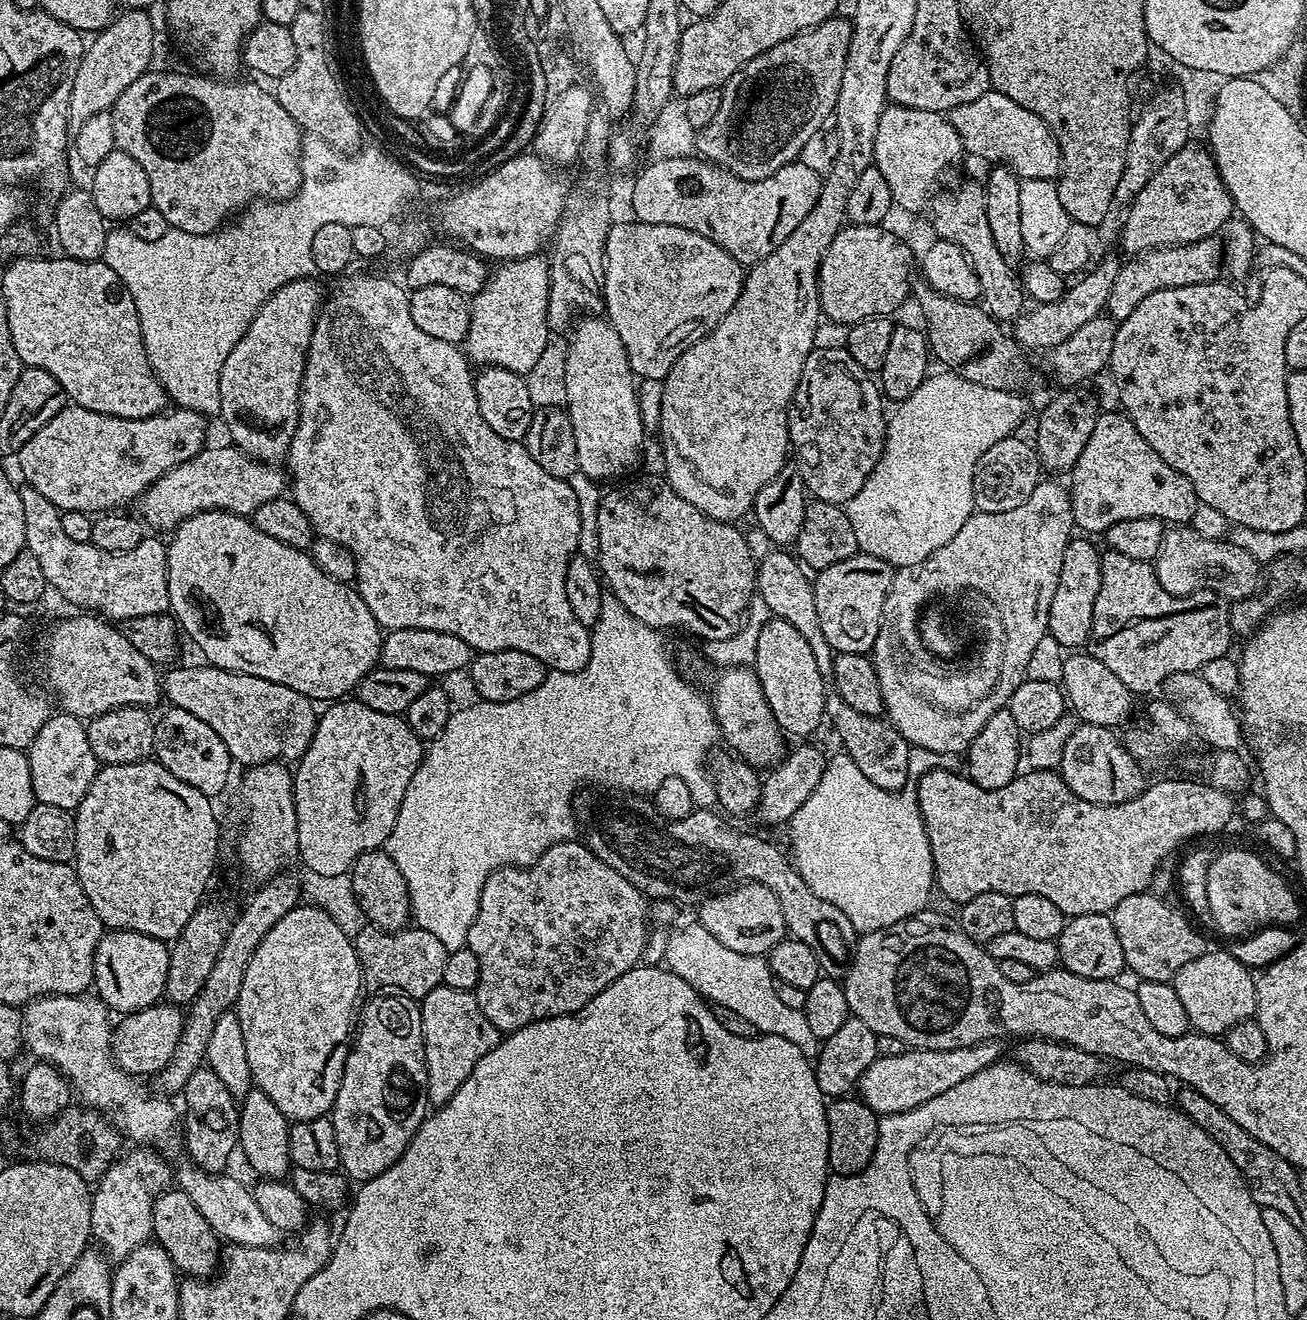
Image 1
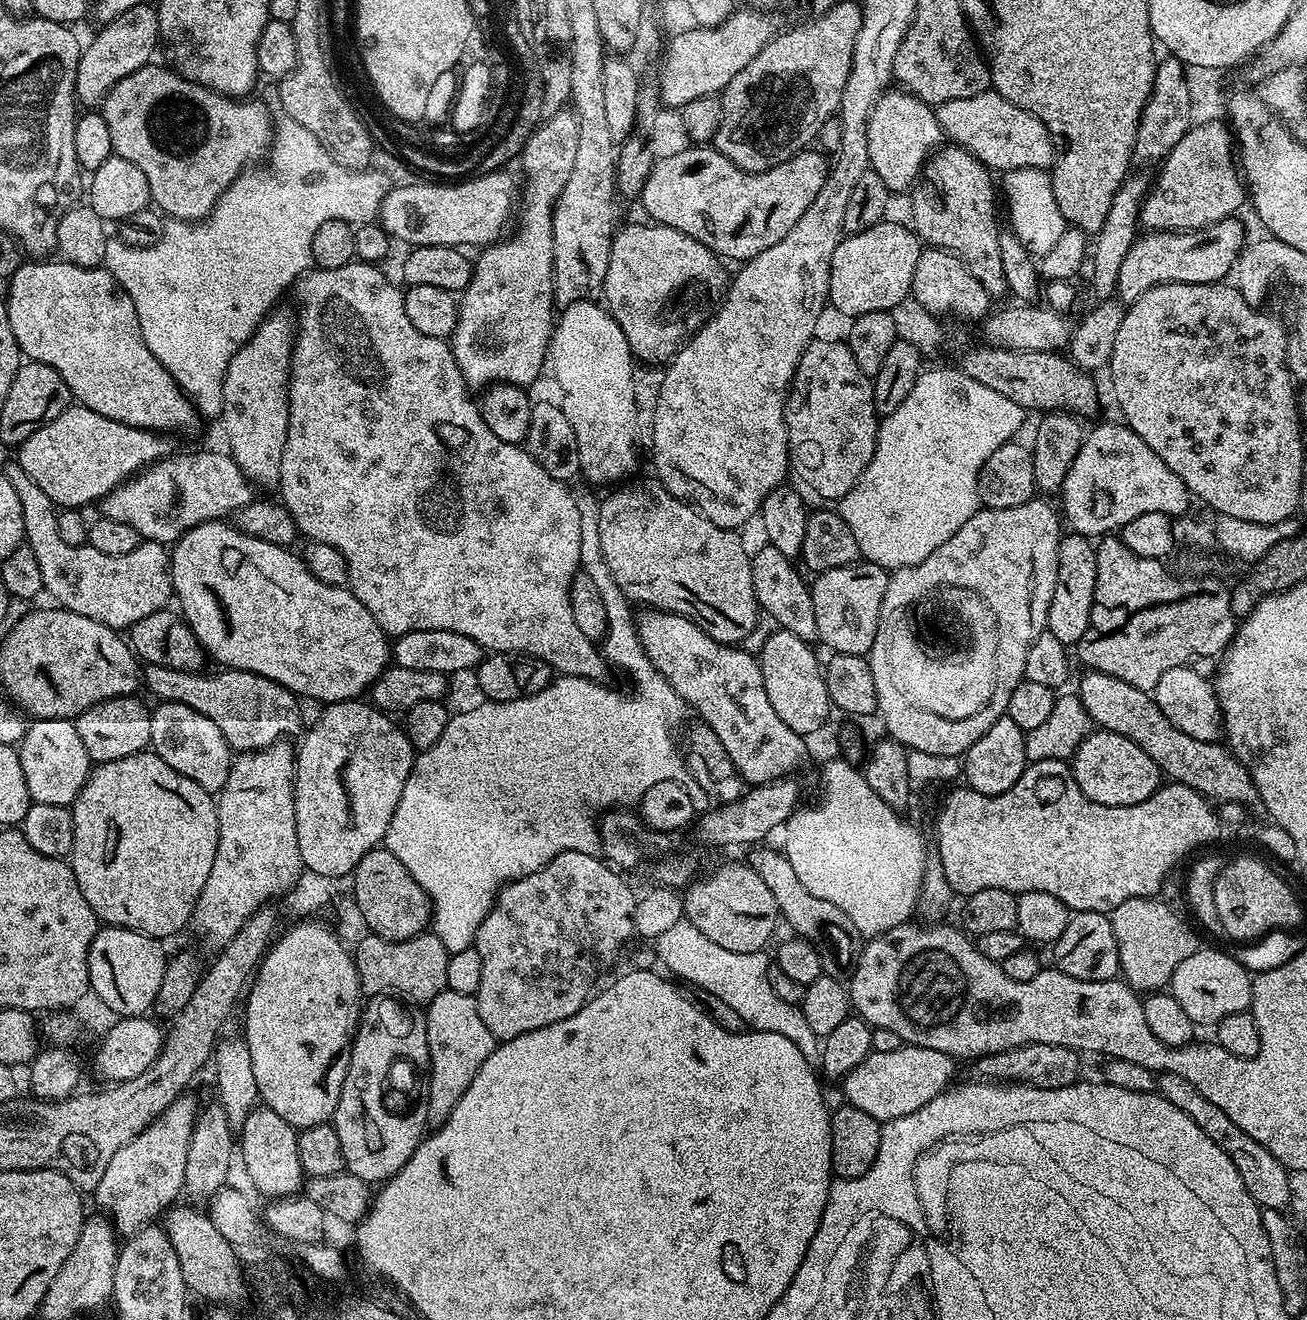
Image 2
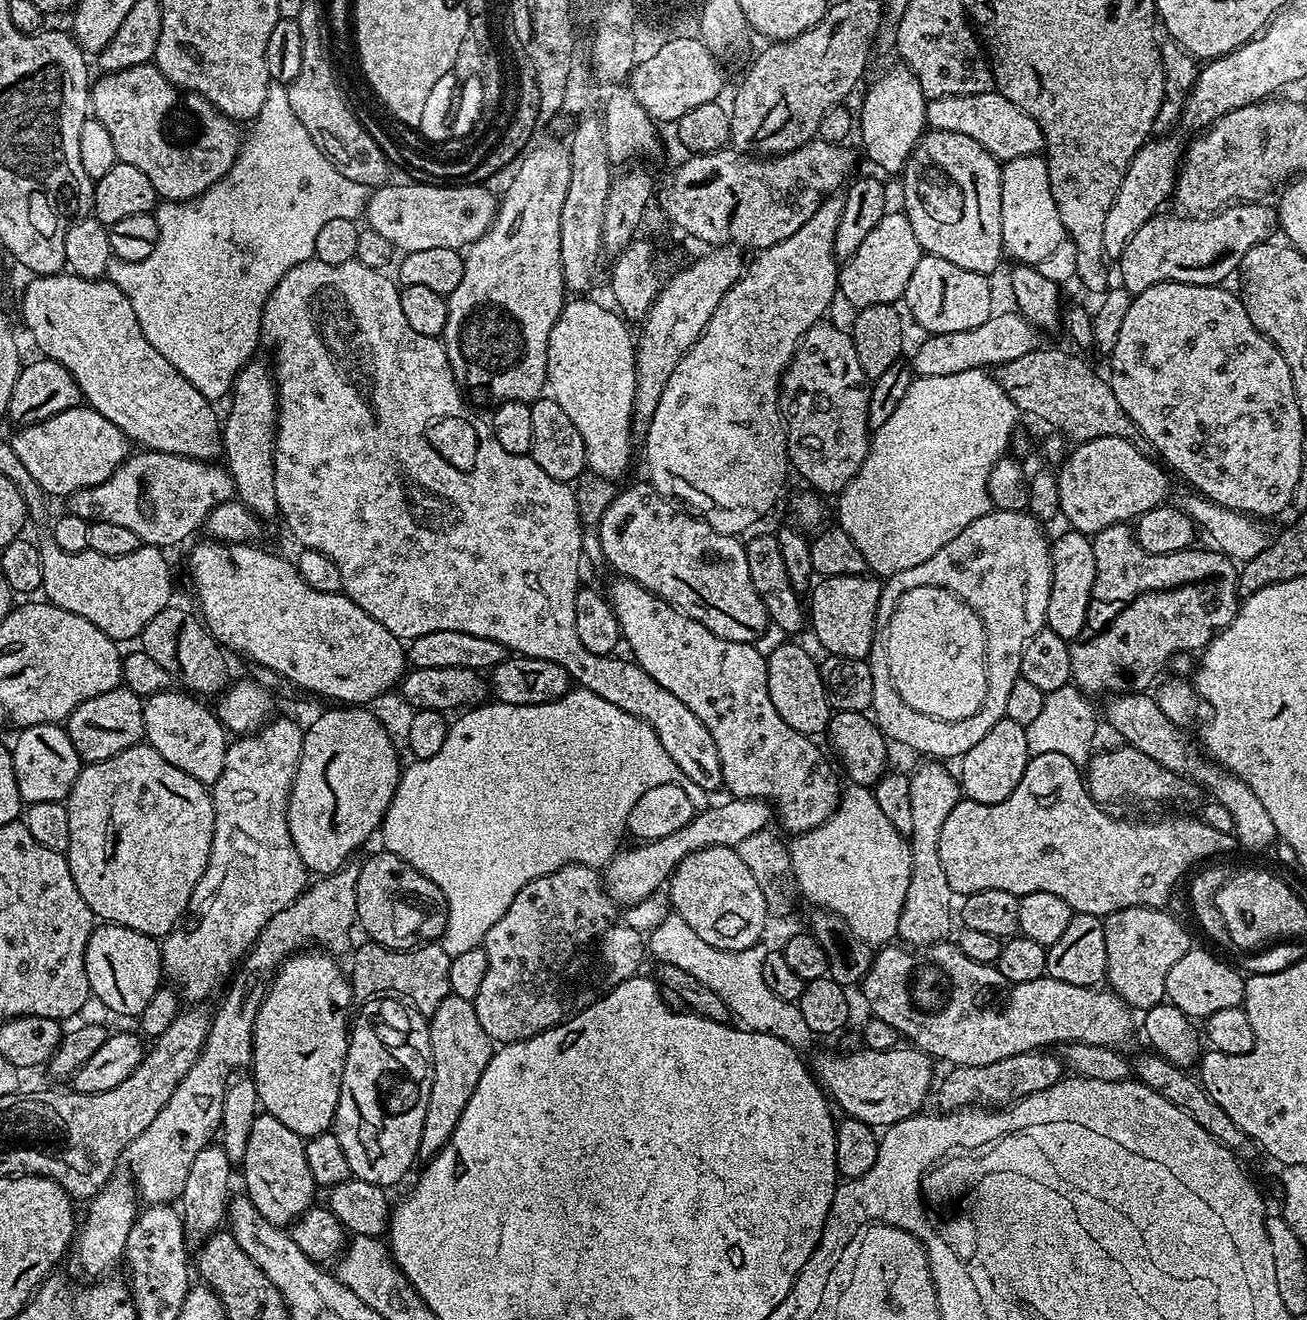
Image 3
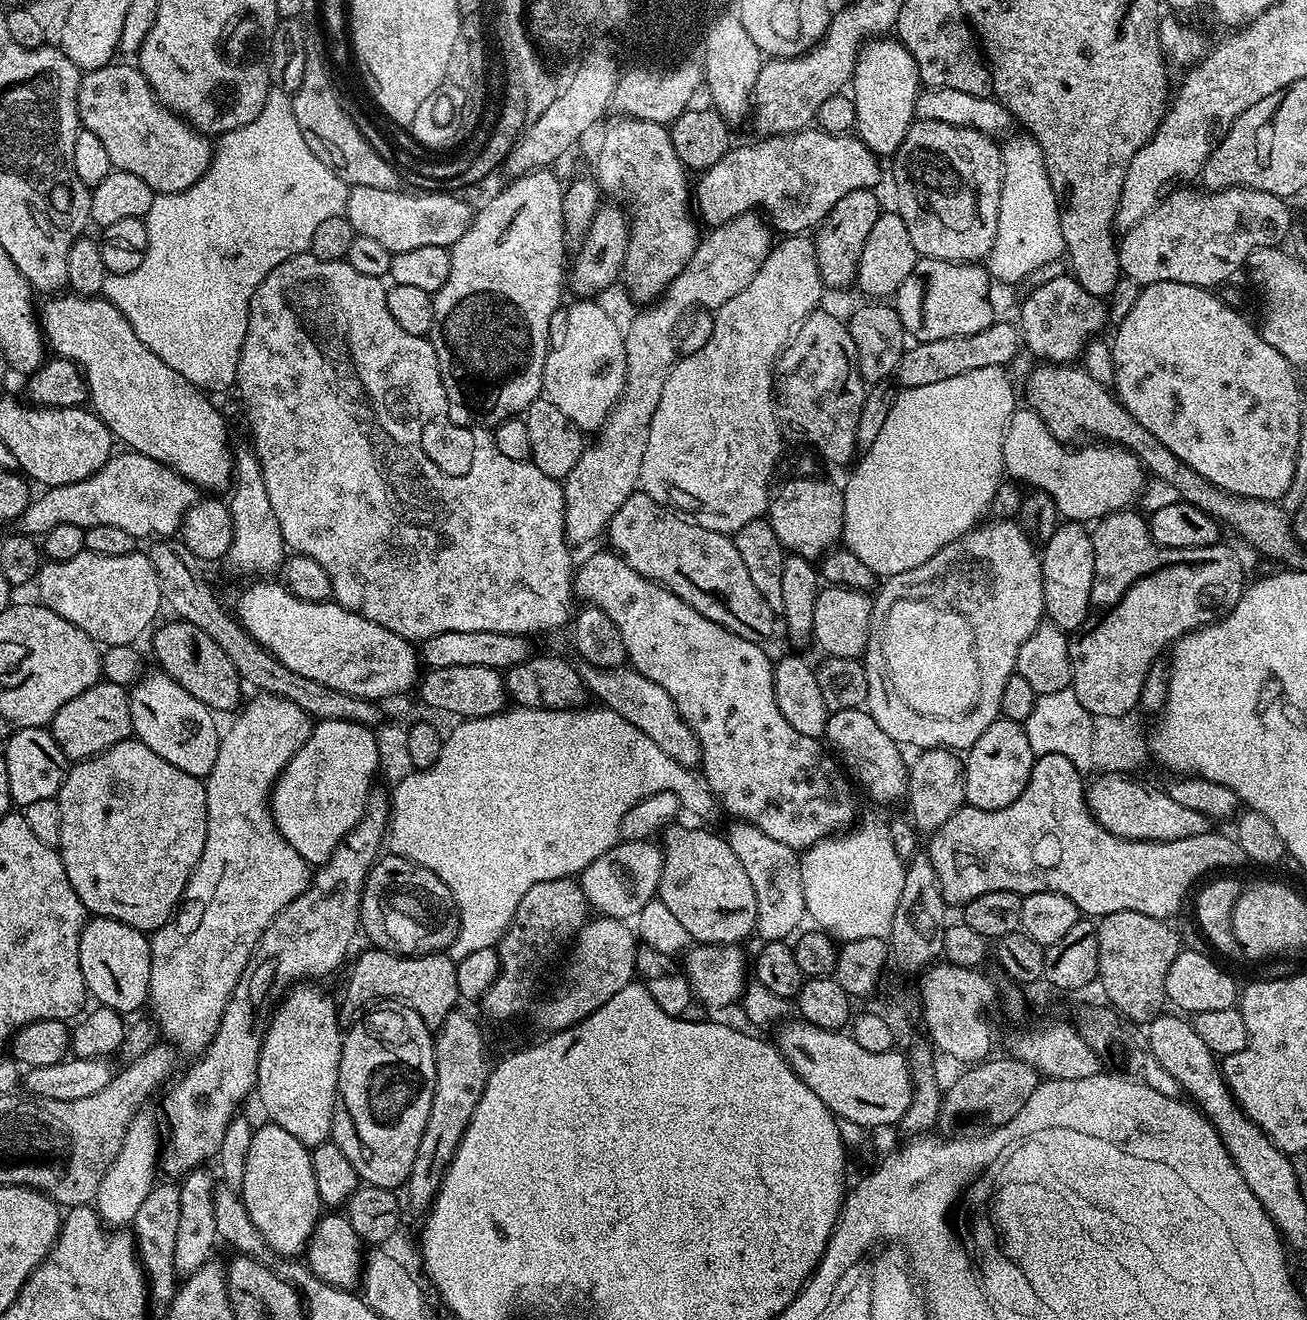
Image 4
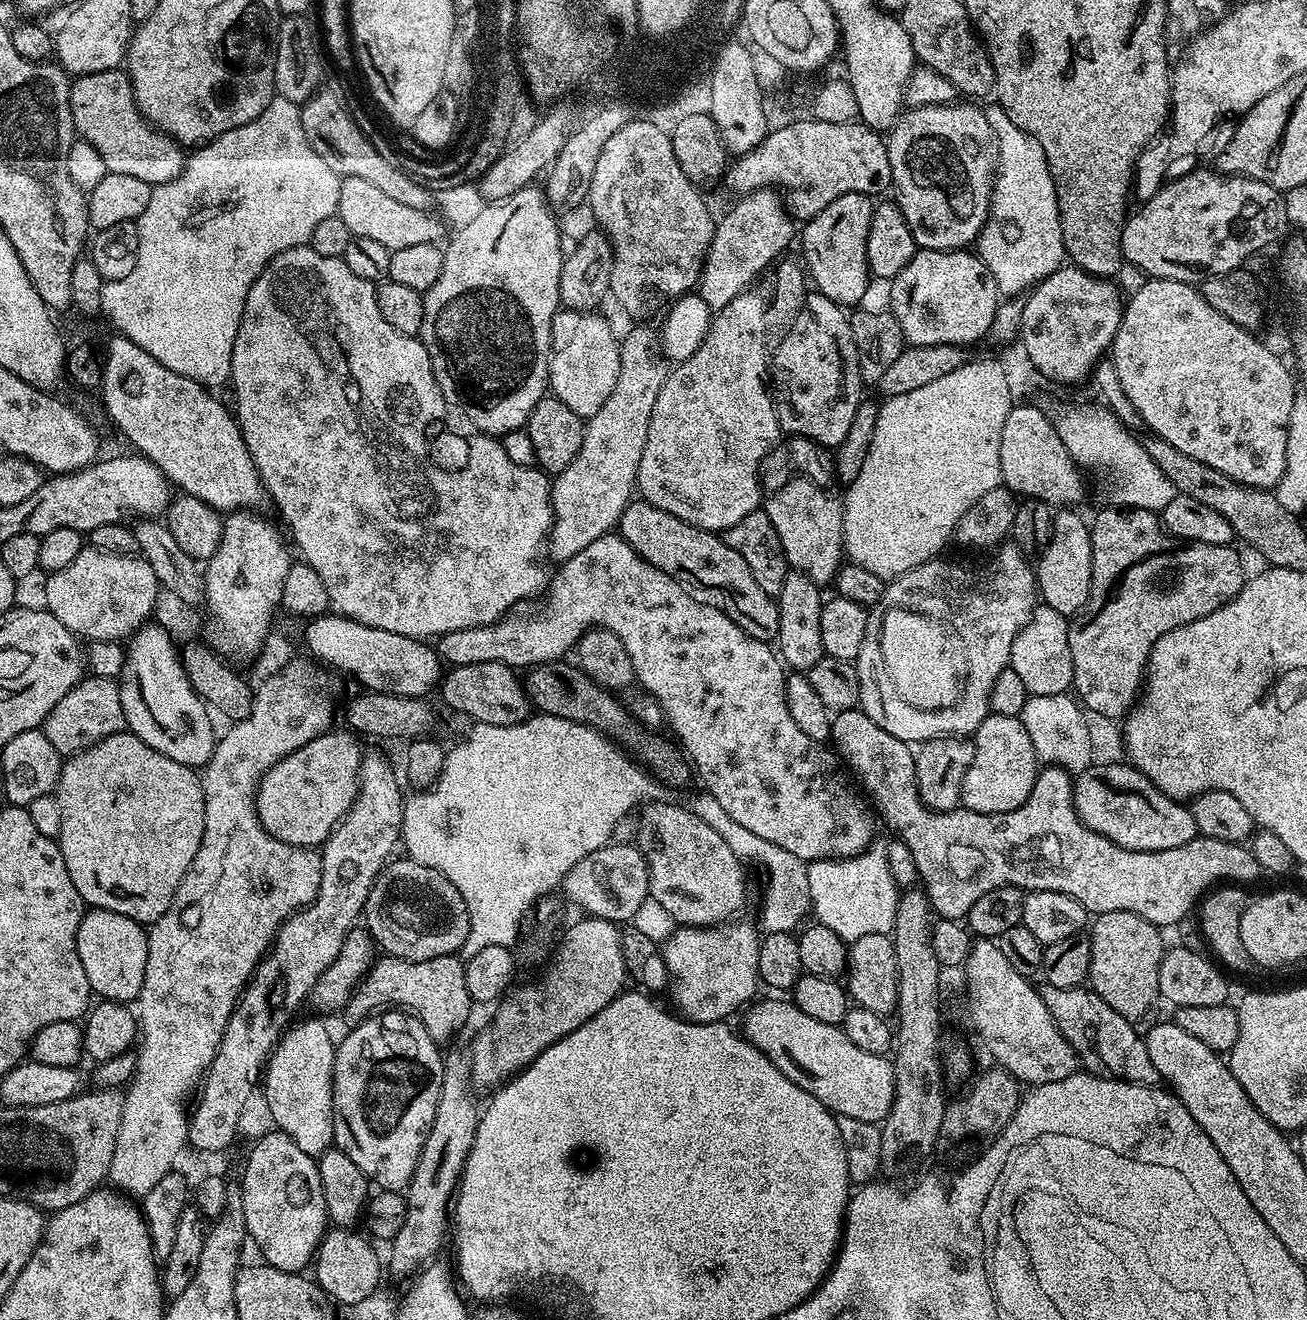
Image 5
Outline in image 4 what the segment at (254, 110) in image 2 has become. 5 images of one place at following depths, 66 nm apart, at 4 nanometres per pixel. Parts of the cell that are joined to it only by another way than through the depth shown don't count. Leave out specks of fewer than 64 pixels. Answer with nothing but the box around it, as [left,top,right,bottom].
[78,62,214,193]

